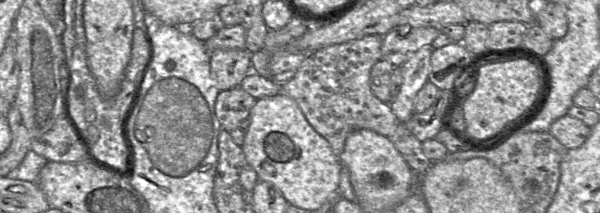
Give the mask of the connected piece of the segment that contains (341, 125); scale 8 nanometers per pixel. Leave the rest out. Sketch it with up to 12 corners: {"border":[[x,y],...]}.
{"border":[[373,34],[309,52],[281,85],[338,157],[399,123],[369,85]]}

